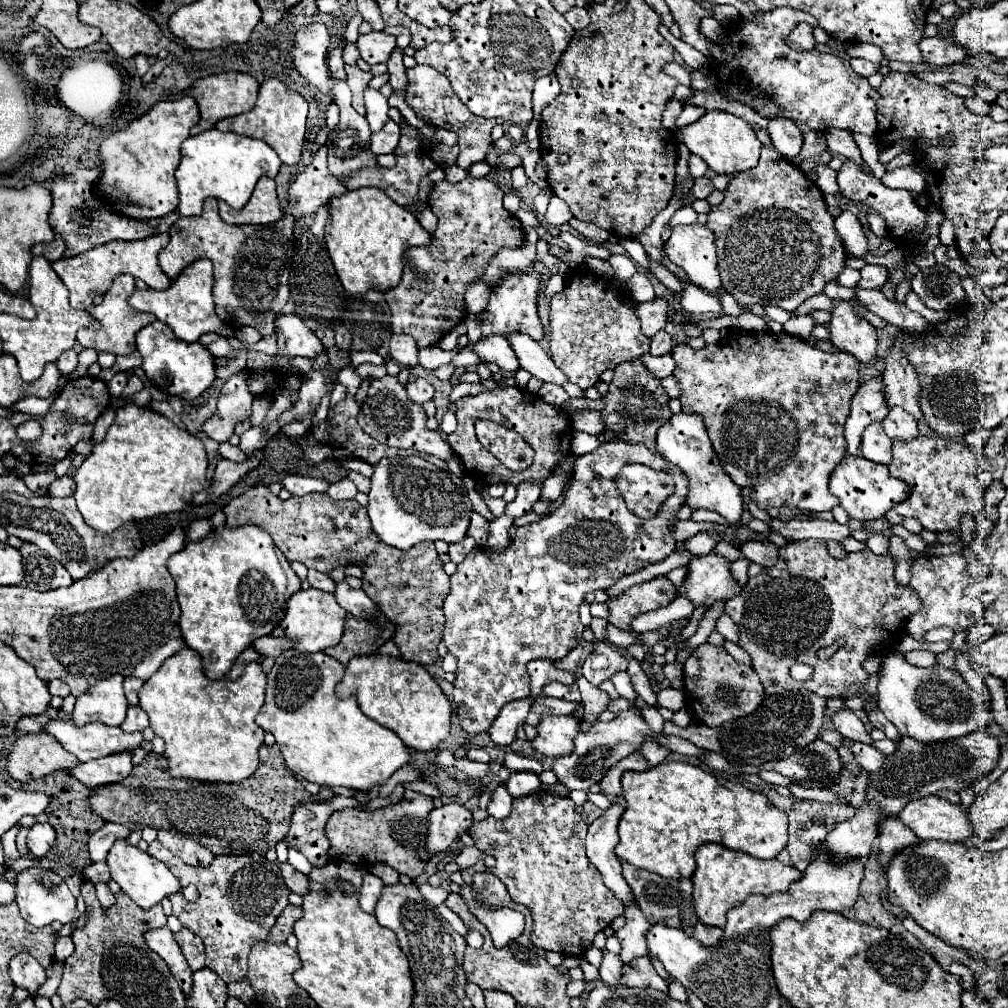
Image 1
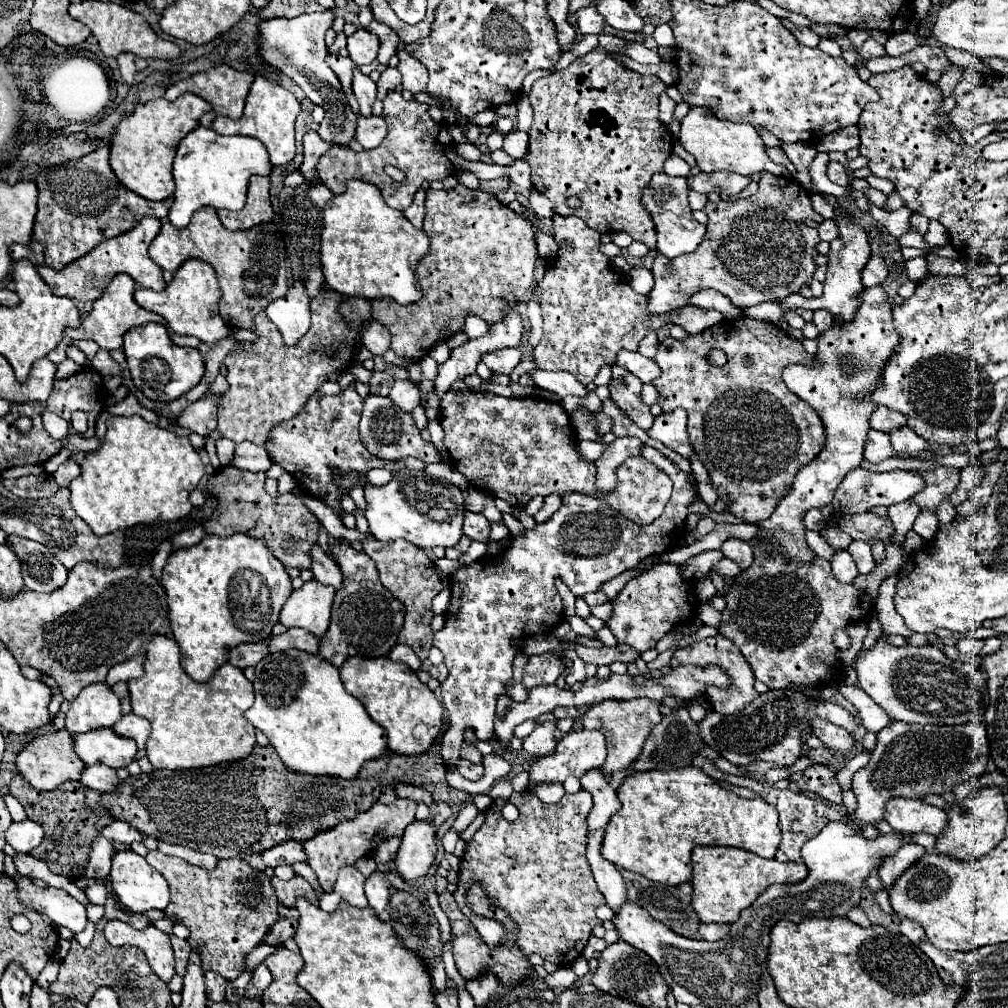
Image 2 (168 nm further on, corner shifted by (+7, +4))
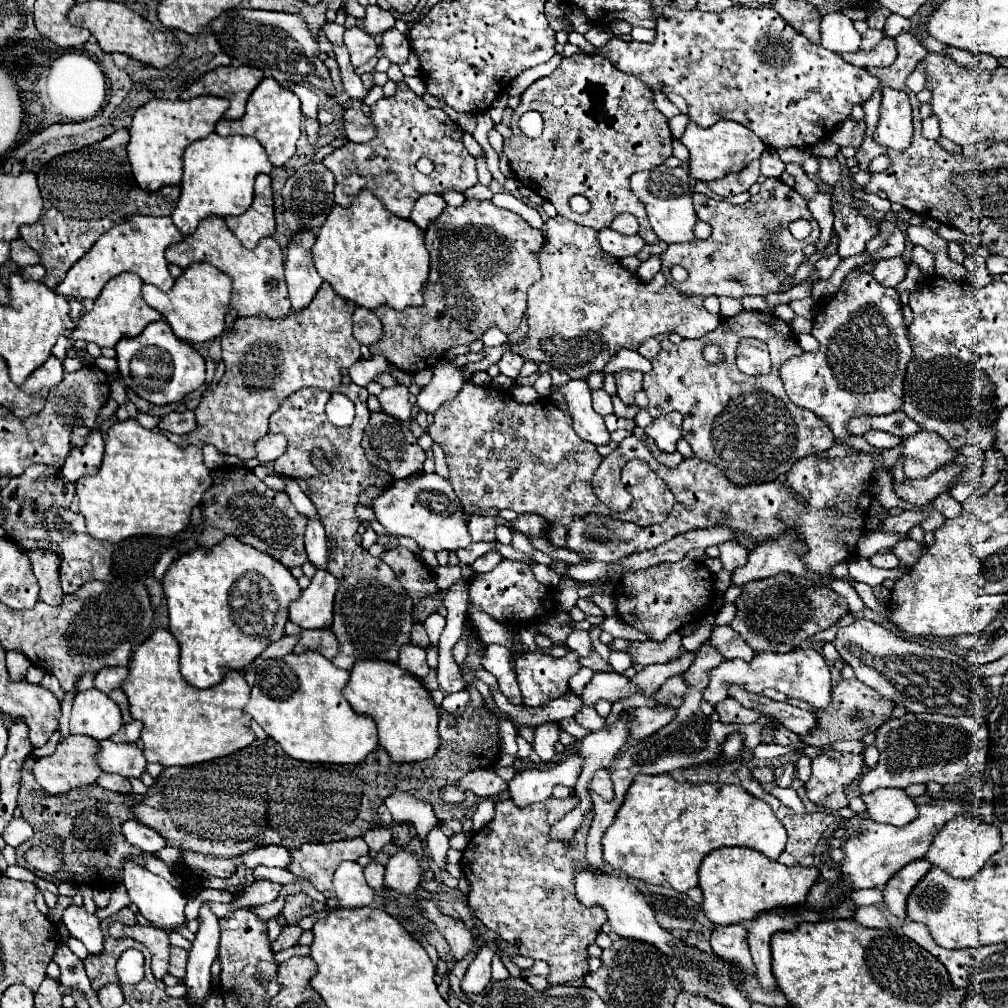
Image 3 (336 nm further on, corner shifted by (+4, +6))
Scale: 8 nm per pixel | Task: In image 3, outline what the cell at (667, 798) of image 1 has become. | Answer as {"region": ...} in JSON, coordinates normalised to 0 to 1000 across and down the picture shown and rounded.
{"region":[[[635,769],[625,779],[609,818],[605,818],[597,830],[599,854],[605,860],[645,878],[663,876],[673,886],[692,880],[692,862],[696,852],[714,840],[744,840],[758,846],[762,852],[772,852],[780,840],[780,822],[770,814],[762,797],[746,791],[734,783],[734,779],[687,779],[683,775],[671,775],[667,769]]]}

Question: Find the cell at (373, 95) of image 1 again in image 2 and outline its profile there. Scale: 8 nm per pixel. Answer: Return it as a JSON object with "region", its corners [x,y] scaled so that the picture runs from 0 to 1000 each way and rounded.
{"region":[[[356,68],[350,72],[350,92],[356,100],[356,114],[358,116],[368,116],[368,108],[372,102],[372,94],[374,94],[374,84],[372,80],[368,80],[364,74],[360,74]]]}

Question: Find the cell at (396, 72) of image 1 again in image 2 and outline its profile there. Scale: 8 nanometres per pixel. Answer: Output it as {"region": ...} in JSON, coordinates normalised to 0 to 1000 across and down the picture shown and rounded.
{"region":[[[368,21],[366,25],[366,31],[370,31],[372,35],[376,35],[376,41],[378,41],[378,47],[376,47],[376,55],[374,55],[374,61],[380,63],[380,64],[386,64],[386,57],[392,55],[394,51],[394,45],[396,45],[396,39],[394,39],[394,33],[386,27],[386,25],[380,25],[380,23],[372,23]]]}

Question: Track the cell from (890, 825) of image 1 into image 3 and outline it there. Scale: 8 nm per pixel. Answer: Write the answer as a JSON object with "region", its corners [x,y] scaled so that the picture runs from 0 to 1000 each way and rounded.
{"region":[[[919,852],[907,854],[905,858],[893,862],[885,874],[877,880],[877,896],[881,898],[881,904],[889,910],[899,910],[899,892],[903,888],[903,882],[923,864],[925,858],[921,858]]]}

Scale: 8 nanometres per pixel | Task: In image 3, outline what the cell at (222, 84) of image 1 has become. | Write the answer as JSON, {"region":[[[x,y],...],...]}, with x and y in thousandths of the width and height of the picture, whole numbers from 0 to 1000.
{"region":[[[214,66],[190,82],[185,90],[179,92],[179,98],[192,98],[198,94],[214,94],[228,100],[224,118],[238,118],[242,114],[244,98],[260,80],[260,70],[254,66]]]}

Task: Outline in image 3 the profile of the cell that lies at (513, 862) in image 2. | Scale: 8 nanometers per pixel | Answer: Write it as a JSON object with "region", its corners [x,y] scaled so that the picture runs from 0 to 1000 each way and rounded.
{"region":[[[569,789],[563,793],[546,791],[540,797],[528,797],[520,803],[514,803],[504,793],[494,795],[492,811],[488,813],[488,816],[484,816],[478,824],[474,824],[466,832],[466,838],[460,842],[456,854],[458,866],[466,876],[464,900],[470,904],[470,910],[476,912],[476,916],[482,918],[486,924],[494,926],[496,932],[512,938],[516,941],[514,947],[542,953],[546,959],[546,965],[542,967],[546,977],[571,973],[583,965],[583,939],[589,936],[591,928],[595,926],[595,920],[601,916],[597,902],[583,902],[575,898],[569,886],[569,862],[583,860],[579,846],[581,846],[581,826],[583,826],[583,818],[587,816],[587,807],[579,811],[577,820],[571,824],[571,834],[565,840],[560,840],[556,838],[556,834],[548,834],[544,830],[544,822],[569,801],[571,801]]]}

